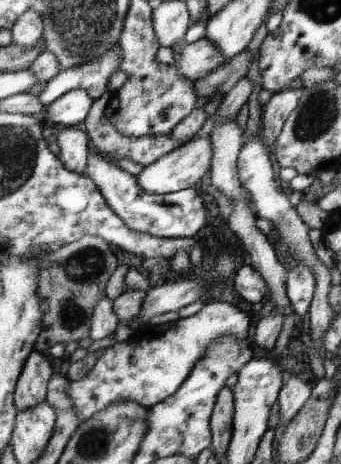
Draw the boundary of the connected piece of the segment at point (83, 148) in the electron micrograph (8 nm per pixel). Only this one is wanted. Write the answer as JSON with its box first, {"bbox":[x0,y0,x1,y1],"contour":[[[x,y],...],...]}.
{"bbox":[55,126,93,174],"contour":[[[81,126],[65,127],[59,131],[55,139],[61,150],[59,159],[64,166],[78,174],[84,174],[89,152],[93,149],[84,129]]]}

